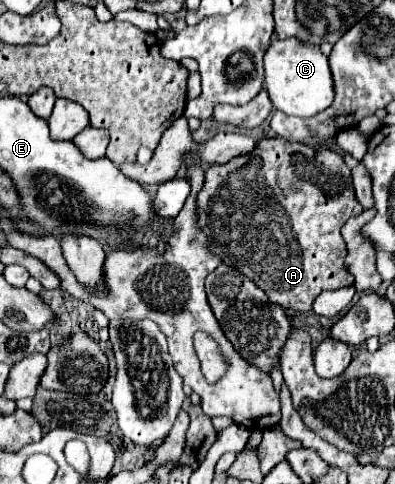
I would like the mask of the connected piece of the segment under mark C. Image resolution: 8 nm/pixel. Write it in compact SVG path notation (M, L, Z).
M297 37L275 39L265 51L265 89L275 109L285 115L313 117L333 103L333 79L327 57L317 45L299 41Z

